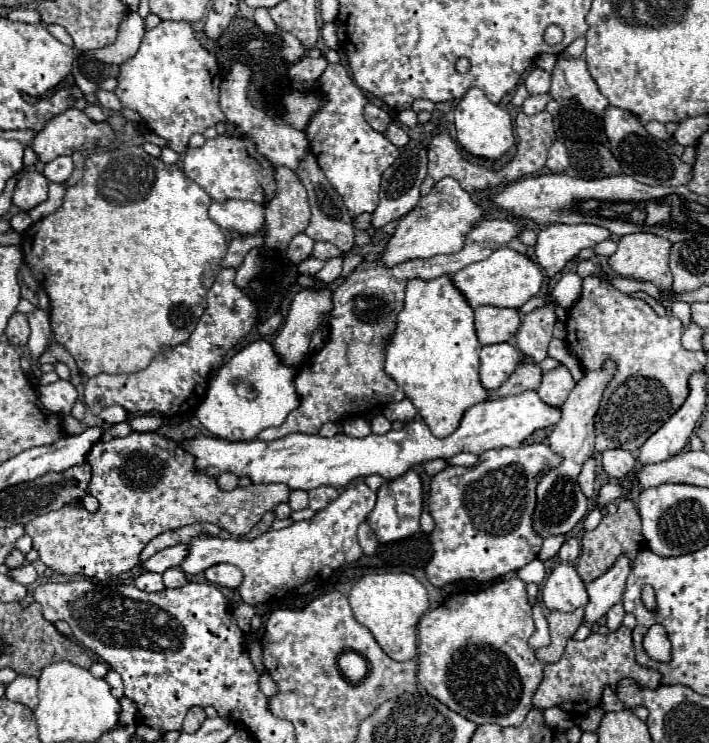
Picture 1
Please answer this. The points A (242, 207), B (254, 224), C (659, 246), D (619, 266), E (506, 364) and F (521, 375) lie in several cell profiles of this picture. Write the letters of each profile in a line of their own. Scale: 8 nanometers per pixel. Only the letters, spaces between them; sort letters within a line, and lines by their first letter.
A B
C D
E
F

